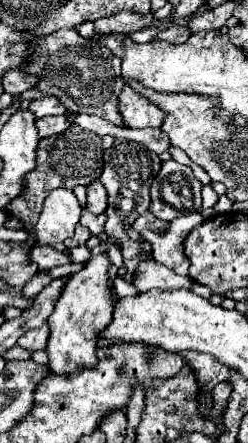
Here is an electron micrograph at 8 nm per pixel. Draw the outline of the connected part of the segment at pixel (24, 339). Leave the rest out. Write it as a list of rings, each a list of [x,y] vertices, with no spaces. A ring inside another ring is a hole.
[[[43,324],[41,328],[35,328],[35,330],[27,330],[19,340],[17,344],[27,348],[29,352],[35,352],[35,350],[45,350],[47,348],[47,338],[49,338],[49,326]]]

